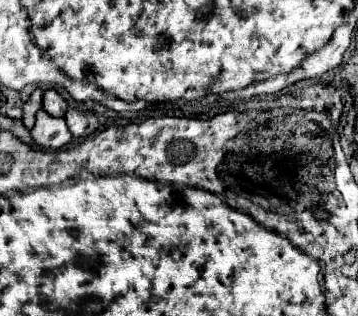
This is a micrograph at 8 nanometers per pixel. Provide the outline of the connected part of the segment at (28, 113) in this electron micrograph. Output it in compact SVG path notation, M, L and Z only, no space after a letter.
M35 89L29 97L29 101L23 105L23 125L27 129L31 129L35 123L35 113L41 109L41 97L43 97L43 91Z

